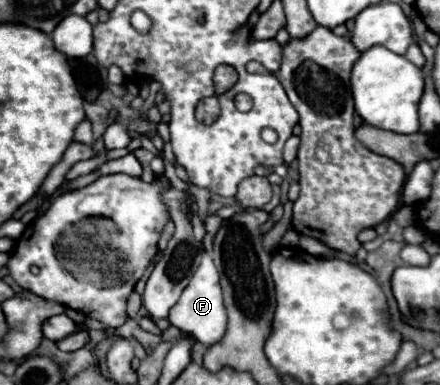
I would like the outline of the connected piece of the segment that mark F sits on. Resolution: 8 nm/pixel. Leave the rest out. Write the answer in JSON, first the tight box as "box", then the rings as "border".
{"box":[169,251,227,345],"border":[[[205,251],[203,261],[197,267],[193,279],[181,293],[181,299],[171,307],[169,311],[169,323],[175,325],[183,333],[191,333],[199,343],[203,345],[213,345],[221,341],[227,329],[227,311],[223,307],[223,295],[221,295],[221,285],[219,285],[219,273],[215,271],[211,255]]]}

